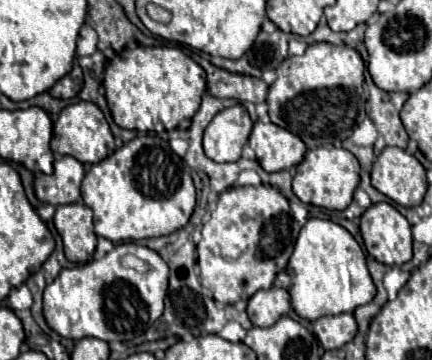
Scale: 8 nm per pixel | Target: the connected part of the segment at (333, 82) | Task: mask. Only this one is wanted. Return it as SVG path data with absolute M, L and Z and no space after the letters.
M317 42L307 46L305 54L289 56L277 68L277 80L269 86L267 104L273 124L299 136L309 150L319 146L339 146L351 136L363 96L365 64L357 50Z

